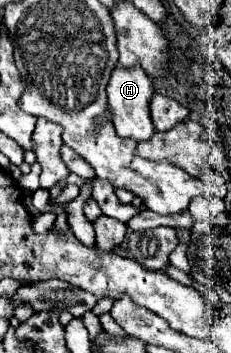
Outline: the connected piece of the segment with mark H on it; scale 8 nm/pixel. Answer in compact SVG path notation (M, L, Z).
M135 65L135 67L115 67L107 85L107 103L111 111L111 121L115 125L115 131L121 137L133 137L135 141L145 141L153 135L153 123L149 117L149 101L153 95L153 83L147 77L147 73Z

